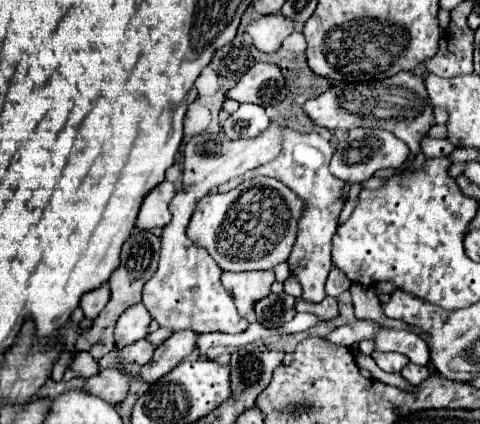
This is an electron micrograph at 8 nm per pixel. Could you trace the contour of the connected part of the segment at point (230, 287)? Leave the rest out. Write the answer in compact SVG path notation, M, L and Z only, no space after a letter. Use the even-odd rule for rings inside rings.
M246 271L246 273L224 273L222 285L230 293L238 307L238 313L248 321L256 321L254 305L270 295L270 285L274 283L274 271Z

